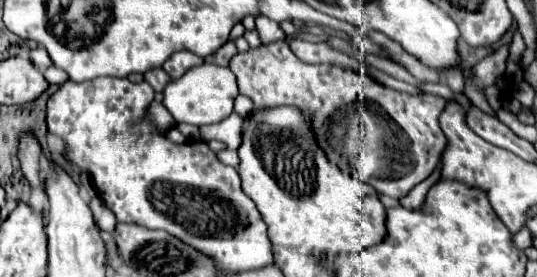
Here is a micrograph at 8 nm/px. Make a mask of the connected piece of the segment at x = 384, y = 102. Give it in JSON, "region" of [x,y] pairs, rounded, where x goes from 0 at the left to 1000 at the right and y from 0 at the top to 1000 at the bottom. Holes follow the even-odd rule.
{"region":[[[518,141],[454,191],[439,191],[428,213],[432,264],[443,285],[447,336],[458,336],[480,394],[499,379],[555,379],[581,422],[588,495],[596,531],[618,574],[618,552],[641,552],[637,466],[655,444],[652,401],[667,401],[667,372],[700,430],[711,422],[711,444],[734,444],[745,458],[749,487],[730,480],[730,560],[719,545],[719,603],[708,603],[685,661],[723,711],[749,718],[767,675],[801,639],[812,610],[819,560],[831,531],[831,495],[816,451],[816,422],[827,394],[831,357],[816,343],[760,343],[723,314],[711,314],[704,292],[678,264],[655,249],[633,249],[626,235],[577,235],[559,220],[536,170],[533,141]],[[715,610],[715,617],[711,617]]]}

